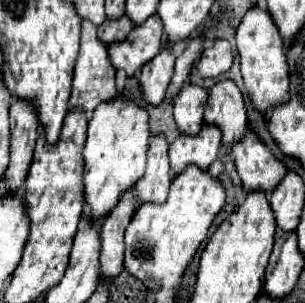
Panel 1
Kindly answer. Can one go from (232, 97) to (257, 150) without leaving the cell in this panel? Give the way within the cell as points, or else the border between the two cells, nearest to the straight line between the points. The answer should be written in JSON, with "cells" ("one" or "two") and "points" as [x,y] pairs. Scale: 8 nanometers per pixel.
{"cells":"two","points":[[229,149],[234,145],[234,142],[238,142],[239,139],[243,138],[245,129],[248,126]]}

